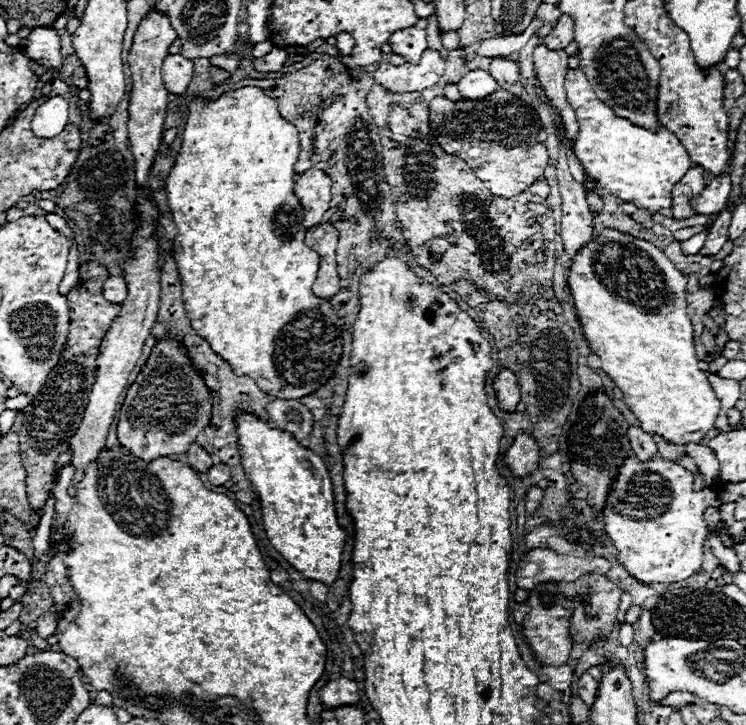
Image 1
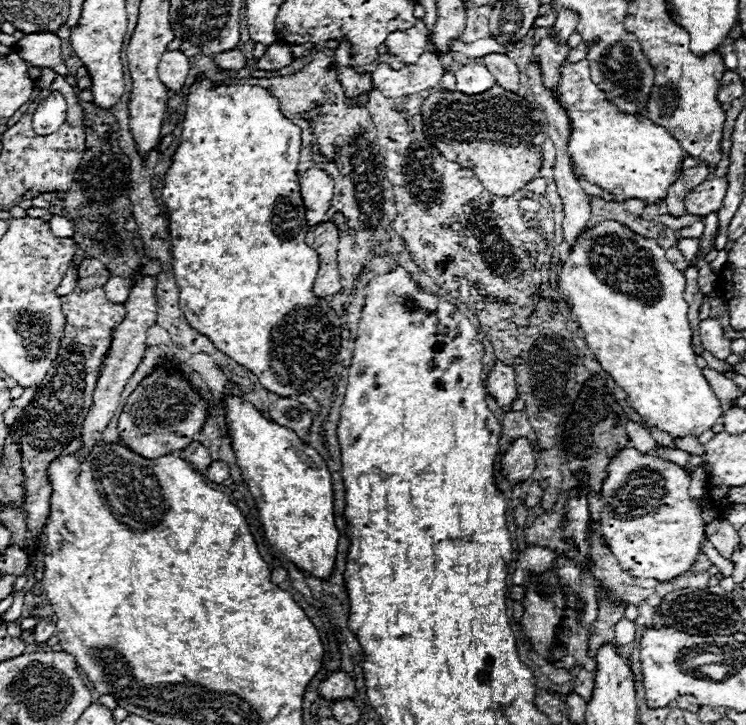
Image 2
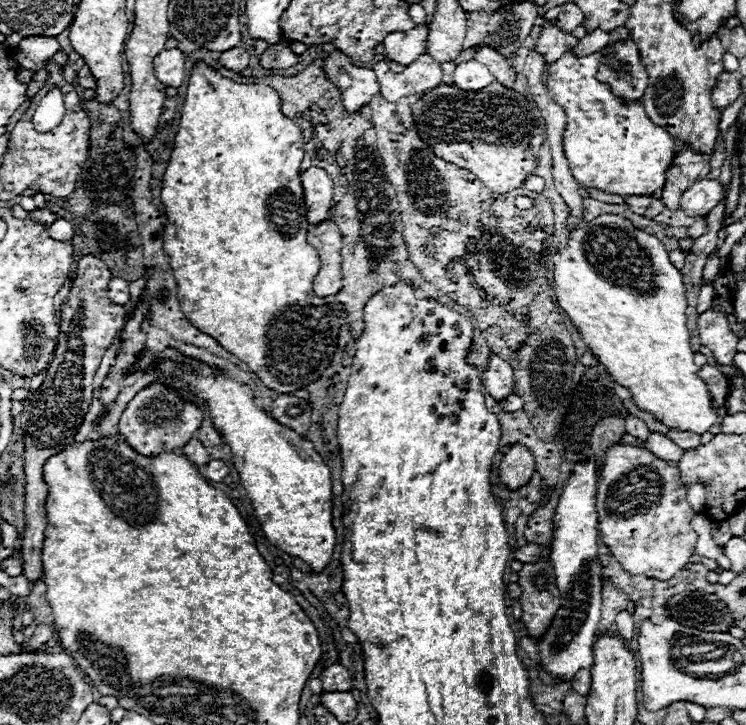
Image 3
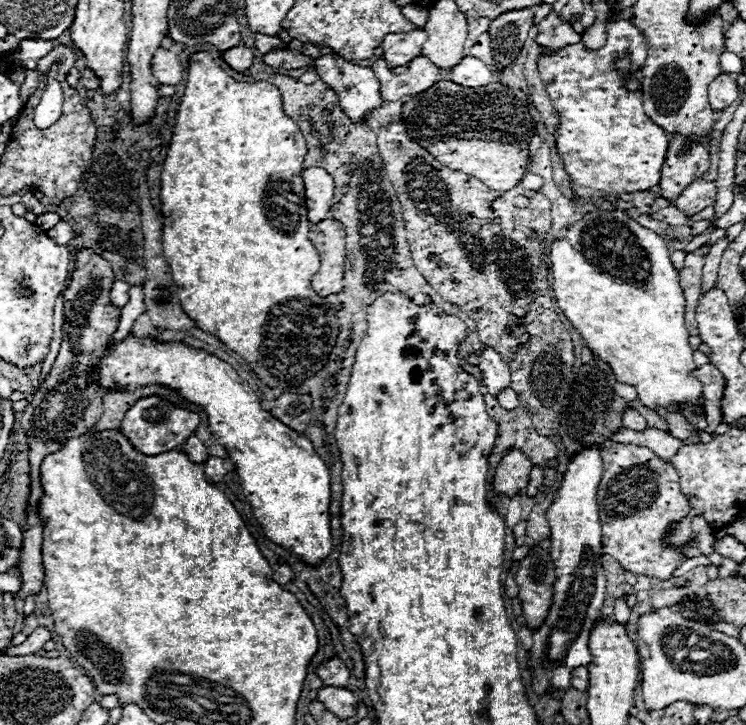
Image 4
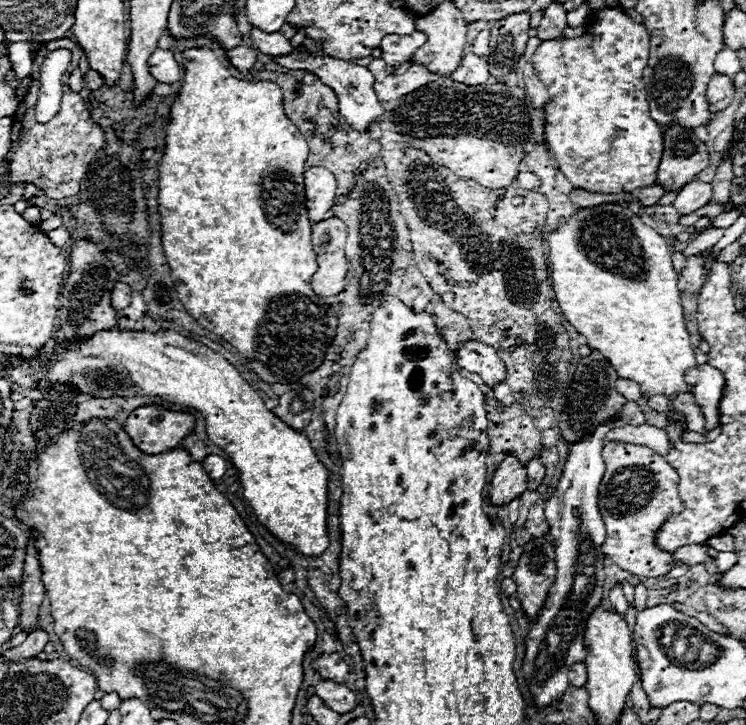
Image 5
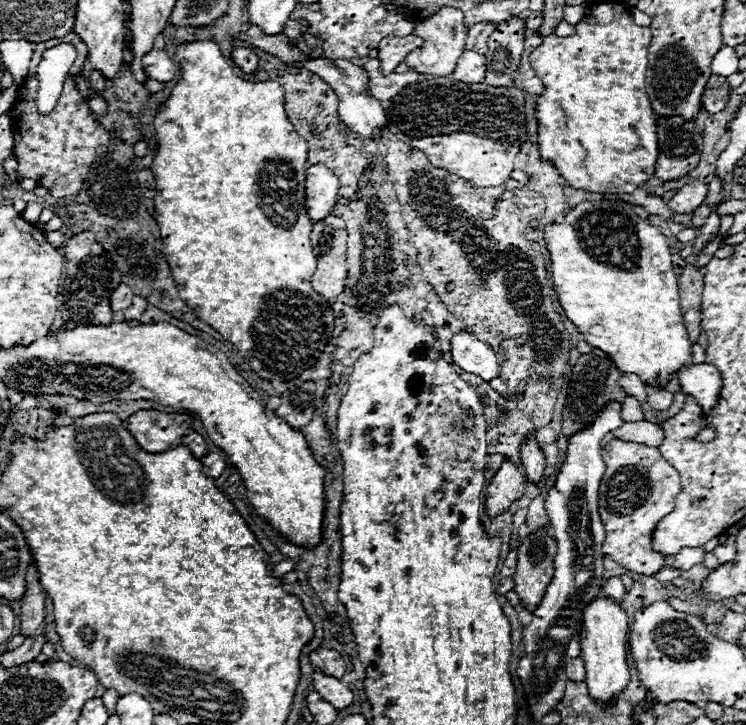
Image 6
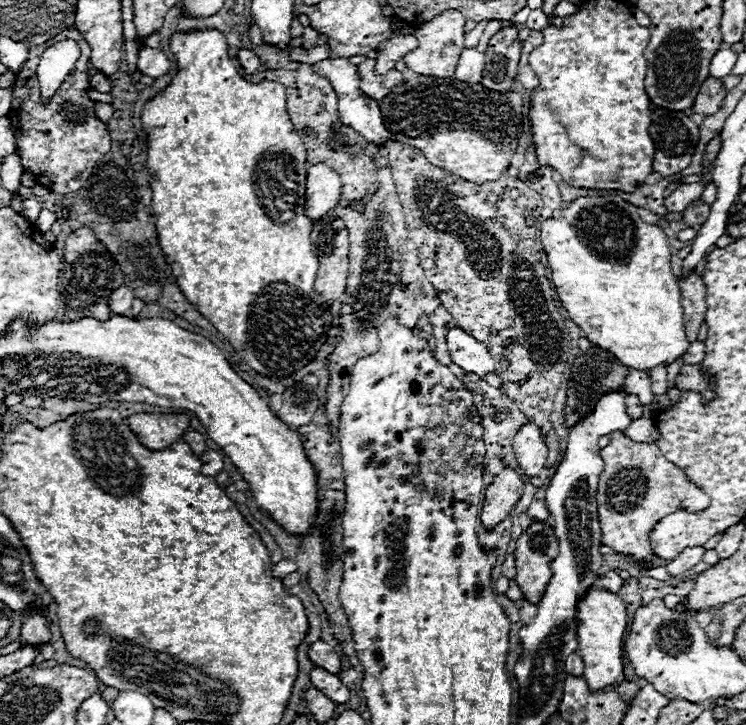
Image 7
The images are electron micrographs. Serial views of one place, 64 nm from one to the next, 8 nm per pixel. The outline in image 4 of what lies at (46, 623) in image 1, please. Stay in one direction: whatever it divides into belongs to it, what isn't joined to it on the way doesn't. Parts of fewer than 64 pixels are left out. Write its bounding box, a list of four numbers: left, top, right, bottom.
[4,628,52,656]

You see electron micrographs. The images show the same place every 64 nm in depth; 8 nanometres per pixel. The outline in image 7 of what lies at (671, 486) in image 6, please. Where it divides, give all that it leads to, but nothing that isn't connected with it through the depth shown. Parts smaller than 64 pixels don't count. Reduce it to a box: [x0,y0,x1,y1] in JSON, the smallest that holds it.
[596,430,710,566]

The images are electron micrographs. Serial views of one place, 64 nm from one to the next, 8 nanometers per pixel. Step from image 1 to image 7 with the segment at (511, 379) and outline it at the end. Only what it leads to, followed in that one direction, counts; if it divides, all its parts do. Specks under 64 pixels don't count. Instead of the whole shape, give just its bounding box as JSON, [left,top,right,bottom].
[446,326,494,376]

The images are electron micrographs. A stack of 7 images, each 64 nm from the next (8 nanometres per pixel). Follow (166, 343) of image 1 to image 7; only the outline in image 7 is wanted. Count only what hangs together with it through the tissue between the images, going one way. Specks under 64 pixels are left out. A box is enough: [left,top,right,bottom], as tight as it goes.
[126,414,190,450]

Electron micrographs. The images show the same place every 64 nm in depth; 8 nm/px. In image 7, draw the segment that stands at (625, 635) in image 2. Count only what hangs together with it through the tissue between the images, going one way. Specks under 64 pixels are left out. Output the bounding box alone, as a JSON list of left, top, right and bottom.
[596,572,622,594]

